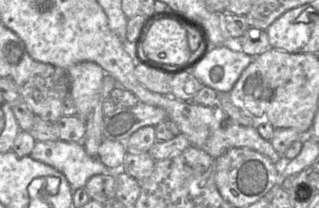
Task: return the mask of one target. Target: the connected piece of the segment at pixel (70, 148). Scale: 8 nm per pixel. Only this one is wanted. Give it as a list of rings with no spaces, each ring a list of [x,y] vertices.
[[[36,141],[29,156],[61,172],[73,192],[84,187],[87,181],[95,175],[104,174],[116,177],[120,173],[125,173],[123,164],[110,168],[105,166],[98,157],[89,156],[81,142]]]

